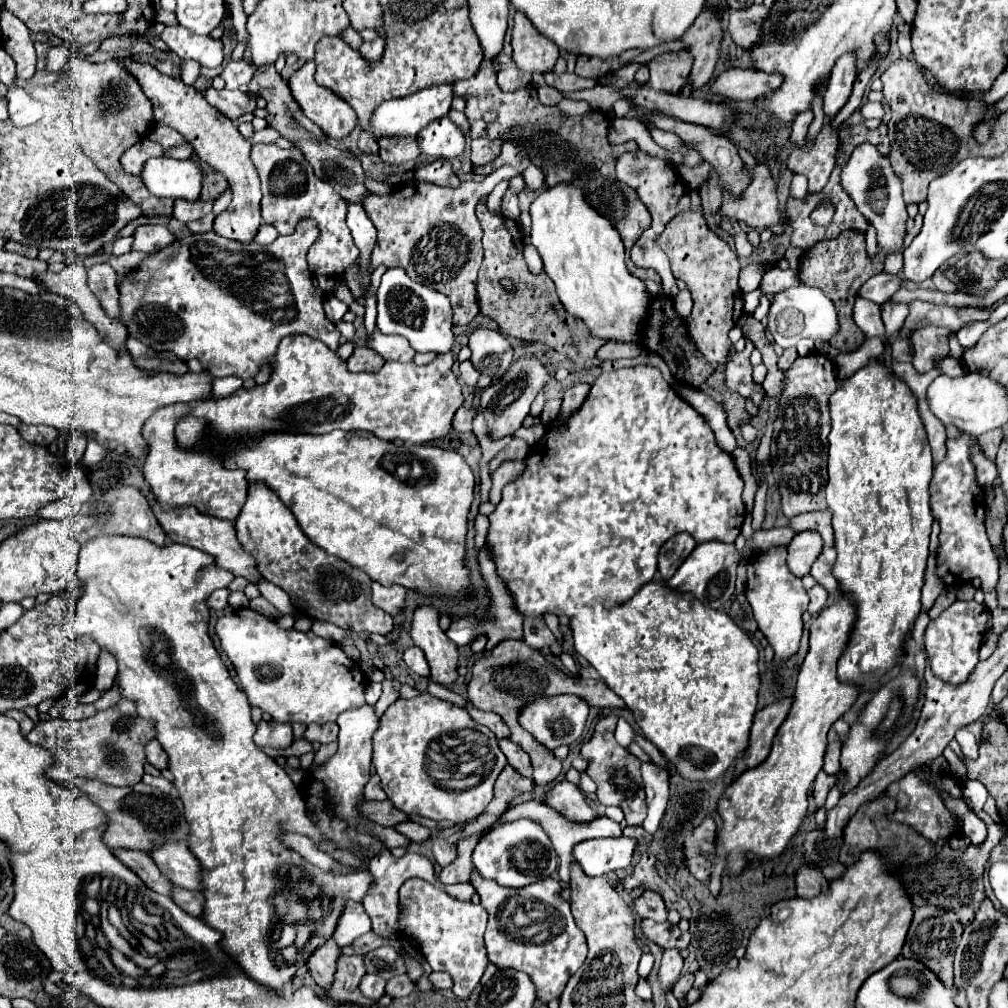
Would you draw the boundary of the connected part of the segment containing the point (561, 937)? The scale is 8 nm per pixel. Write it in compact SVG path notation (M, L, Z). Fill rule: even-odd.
M476 869L470 873L468 883L474 885L482 897L482 905L488 911L488 929L484 933L484 945L488 959L498 969L516 969L530 975L536 985L536 995L542 1003L558 999L568 983L568 977L586 959L586 937L576 925L570 901L560 899L560 881L548 877L540 883L532 883L522 889L500 887L496 881L484 879Z

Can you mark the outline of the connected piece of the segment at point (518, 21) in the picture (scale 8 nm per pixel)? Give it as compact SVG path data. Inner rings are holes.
M520 11L514 15L512 47L514 47L514 63L524 73L550 71L560 51L556 43L540 35L536 27L530 23L530 19Z

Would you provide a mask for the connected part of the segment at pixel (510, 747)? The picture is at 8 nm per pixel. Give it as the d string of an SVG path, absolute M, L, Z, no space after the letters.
M502 739L502 741L500 741L500 749L502 749L502 753L506 755L508 763L510 763L520 775L524 775L524 777L528 777L528 779L532 777L530 757L528 757L528 753L526 753L520 745L512 743L510 739Z

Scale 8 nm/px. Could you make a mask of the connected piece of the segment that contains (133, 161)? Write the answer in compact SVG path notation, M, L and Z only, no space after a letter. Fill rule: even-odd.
M142 139L140 143L136 143L134 147L130 147L130 149L122 155L120 163L122 163L122 167L124 167L126 173L140 175L144 163L146 163L150 157L160 157L160 155L164 155L164 149L160 147L160 143L154 143L154 141L150 141L150 139Z

